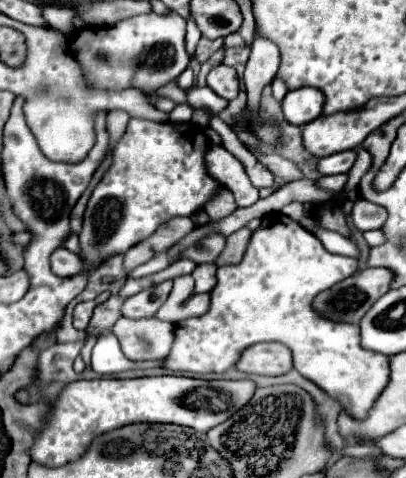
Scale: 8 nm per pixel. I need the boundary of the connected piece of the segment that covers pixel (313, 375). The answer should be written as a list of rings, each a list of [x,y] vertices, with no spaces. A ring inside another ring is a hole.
[[[269,212],[263,216],[261,226],[251,234],[247,254],[237,266],[221,266],[217,270],[217,286],[211,292],[209,312],[197,318],[189,318],[177,324],[175,344],[167,356],[165,368],[169,370],[195,370],[197,374],[225,372],[233,368],[239,354],[257,342],[281,342],[291,348],[295,370],[317,384],[329,398],[337,400],[349,416],[363,420],[367,418],[375,398],[389,382],[389,356],[365,350],[361,346],[359,324],[331,322],[313,310],[313,300],[319,292],[329,290],[339,280],[345,280],[357,272],[359,264],[355,258],[331,254],[323,248],[319,238],[309,230],[301,228],[295,220],[283,216],[281,212]]]

